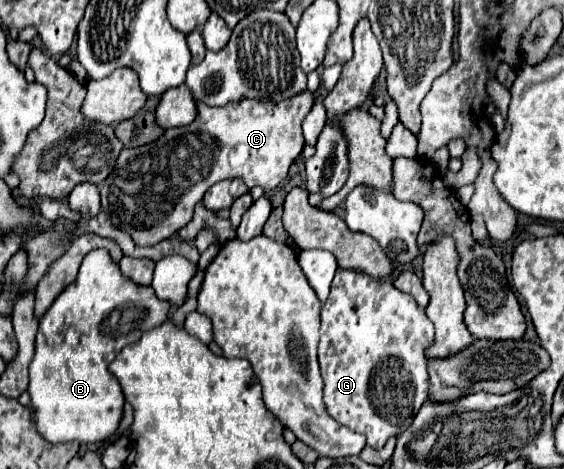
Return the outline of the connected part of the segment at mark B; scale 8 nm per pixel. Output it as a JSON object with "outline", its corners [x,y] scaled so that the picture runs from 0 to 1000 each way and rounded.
{"outline":[[[163,533],[149,550],[138,593],[85,657],[85,665],[71,682],[64,712],[64,755],[53,772],[50,840],[57,896],[78,938],[92,947],[124,938],[167,947],[195,934],[209,917],[220,870],[220,840],[209,810],[191,793],[191,776],[220,738],[238,733],[259,704],[284,695],[298,678],[294,661],[301,661],[301,648],[284,640],[273,627],[270,610],[241,610],[223,597],[213,584],[209,563],[195,554],[195,542],[188,533]]]}

